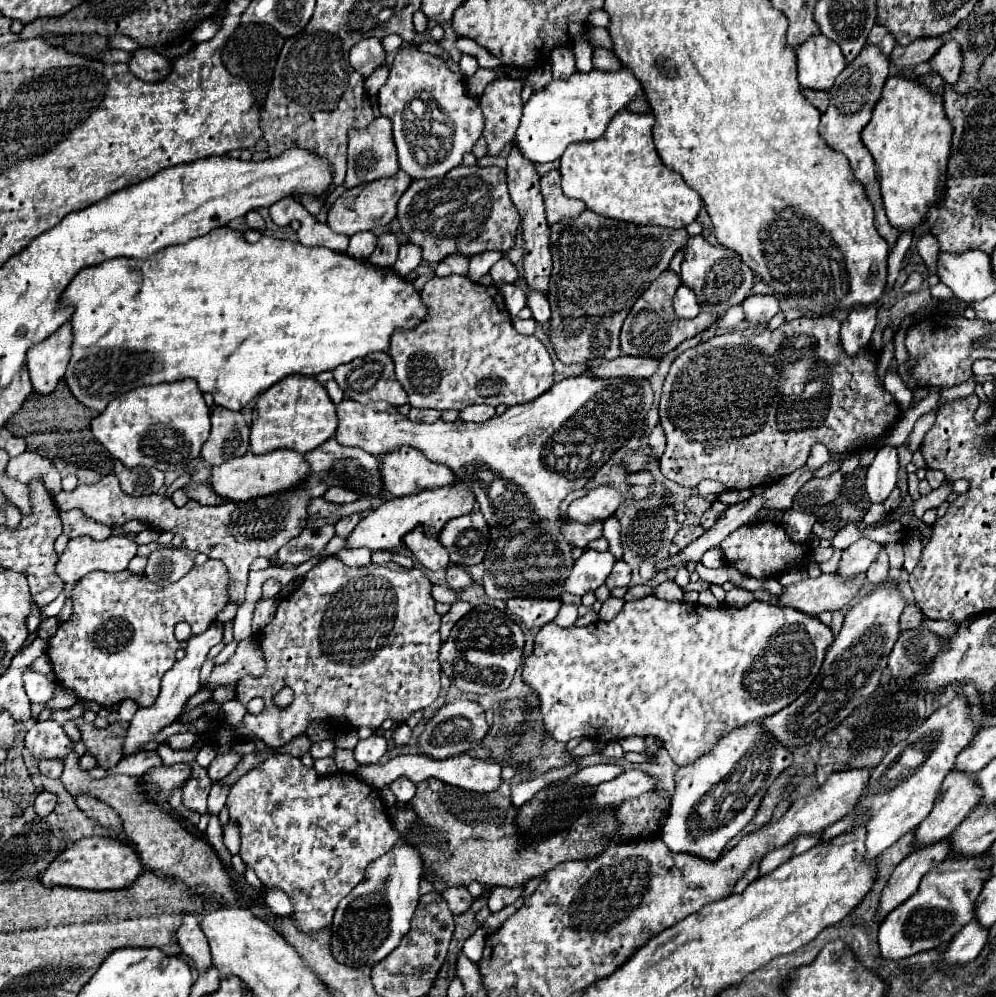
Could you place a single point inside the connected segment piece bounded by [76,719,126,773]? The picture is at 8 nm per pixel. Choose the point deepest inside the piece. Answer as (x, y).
(105, 744)

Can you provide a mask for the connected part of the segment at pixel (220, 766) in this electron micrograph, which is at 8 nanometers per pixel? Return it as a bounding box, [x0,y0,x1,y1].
[208,749,242,781]

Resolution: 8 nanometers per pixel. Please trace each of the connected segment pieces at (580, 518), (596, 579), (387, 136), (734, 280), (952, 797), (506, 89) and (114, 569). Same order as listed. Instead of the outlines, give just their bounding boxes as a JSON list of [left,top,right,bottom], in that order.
[[568,485,652,523],[564,551,614,597],[344,117,398,189],[680,235,754,315],[912,773,980,849],[480,77,522,157],[56,535,138,585]]

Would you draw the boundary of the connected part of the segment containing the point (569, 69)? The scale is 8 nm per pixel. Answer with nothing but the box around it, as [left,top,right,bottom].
[550,47,576,79]

